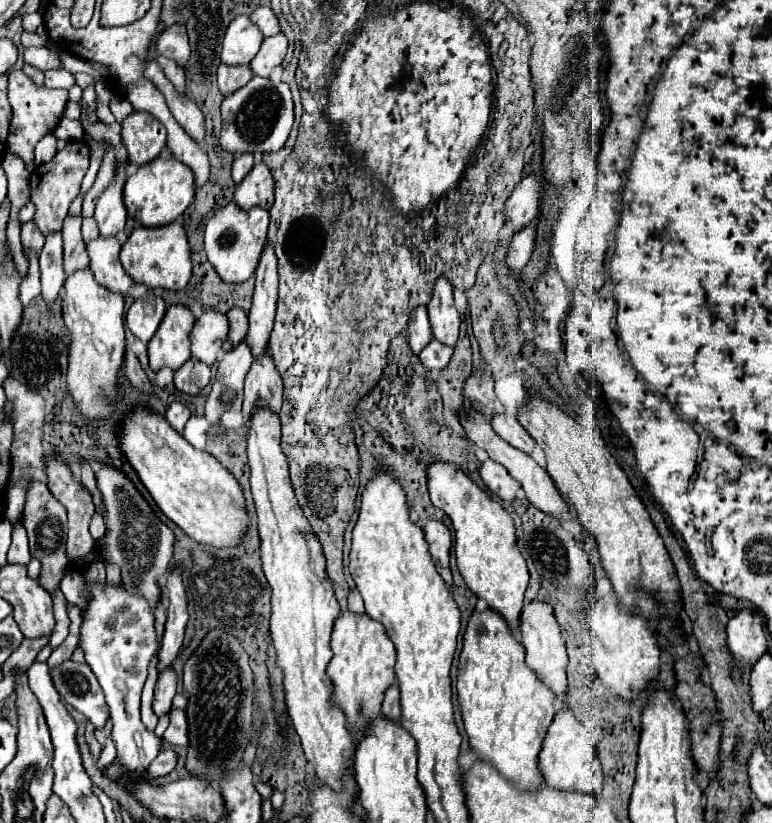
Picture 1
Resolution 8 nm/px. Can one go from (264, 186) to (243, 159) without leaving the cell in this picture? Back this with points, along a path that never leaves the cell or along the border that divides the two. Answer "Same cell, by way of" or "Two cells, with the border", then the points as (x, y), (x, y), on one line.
Two cells, with the border (235, 185), (238, 185), (240, 184), (240, 182), (242, 182), (242, 180), (248, 175), (248, 172), (252, 170), (255, 163)

